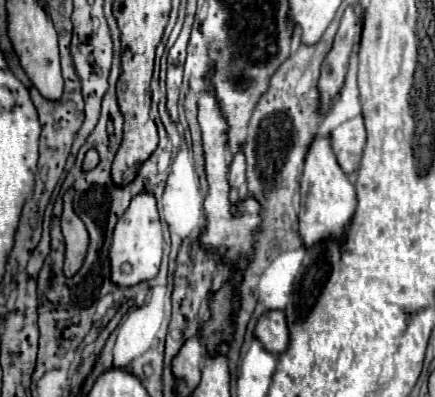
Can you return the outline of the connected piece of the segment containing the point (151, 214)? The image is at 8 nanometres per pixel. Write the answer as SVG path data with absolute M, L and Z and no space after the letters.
M142 192L136 198L132 198L130 208L126 214L118 220L112 236L112 246L108 250L110 258L110 268L112 268L112 282L118 288L128 288L136 286L140 282L152 280L158 274L160 260L162 260L162 228L160 228L160 218L156 210L156 198Z

